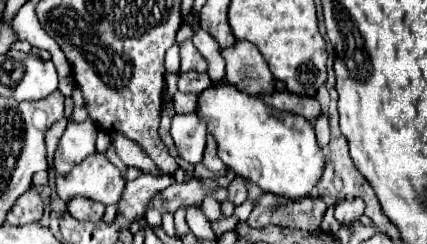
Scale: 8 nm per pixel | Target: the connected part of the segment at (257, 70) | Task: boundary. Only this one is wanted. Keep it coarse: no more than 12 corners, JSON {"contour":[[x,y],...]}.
{"contour":[[254,44],[222,50],[226,80],[248,96],[274,92],[274,76]]}

